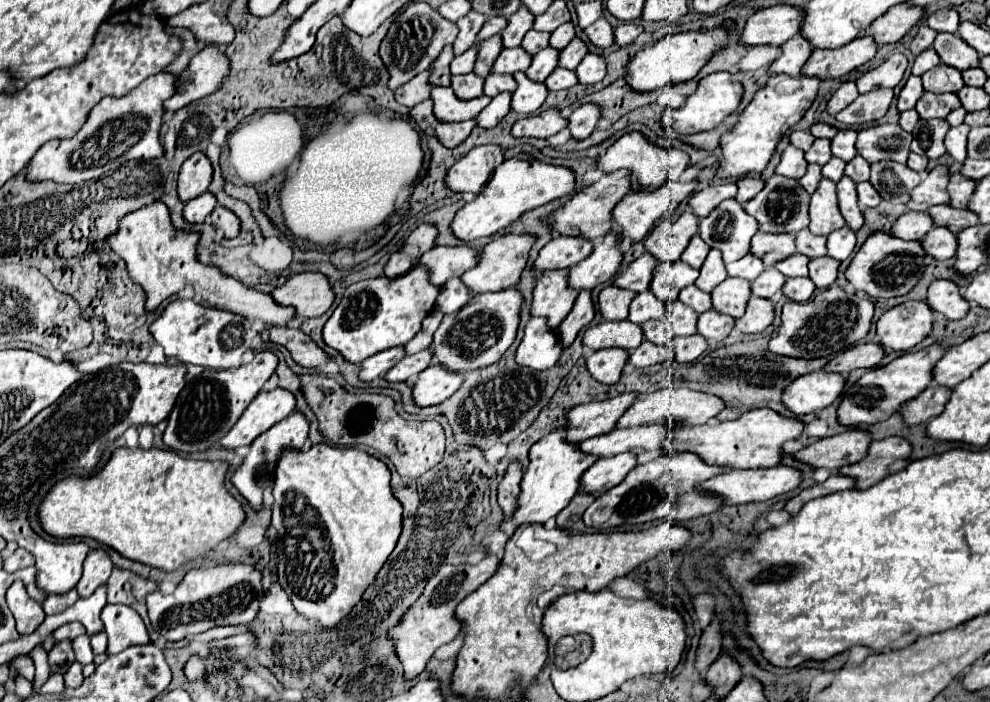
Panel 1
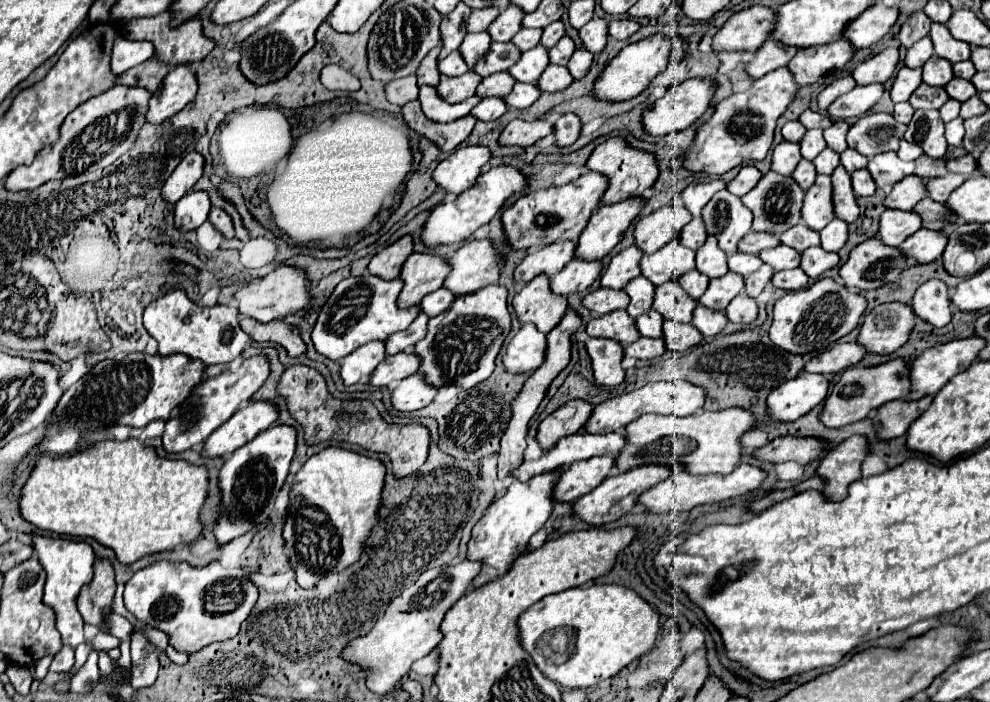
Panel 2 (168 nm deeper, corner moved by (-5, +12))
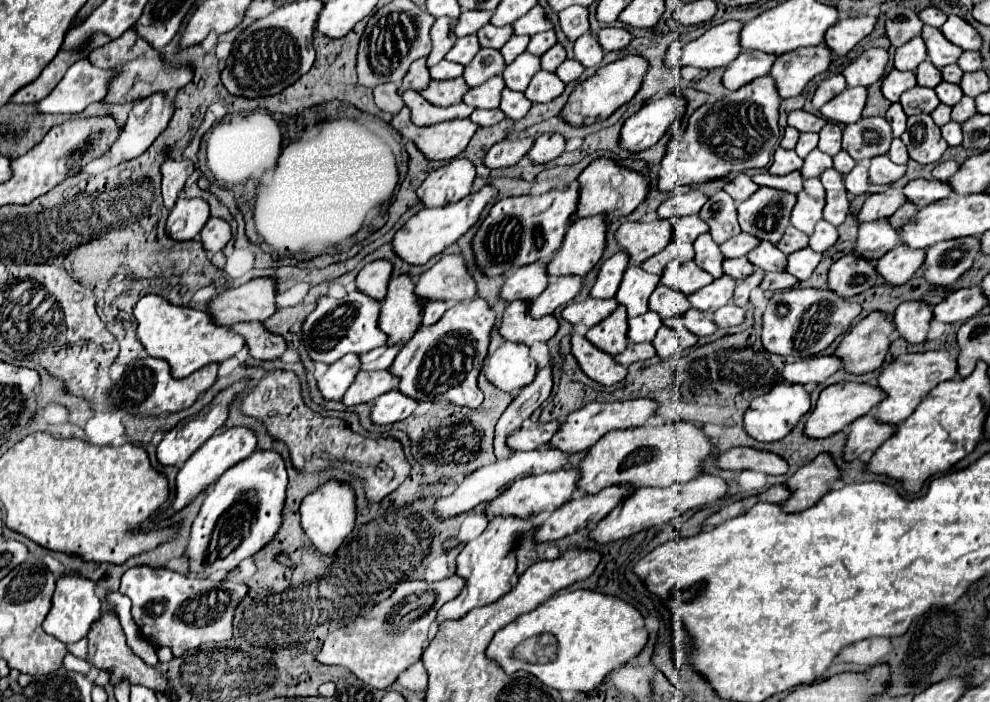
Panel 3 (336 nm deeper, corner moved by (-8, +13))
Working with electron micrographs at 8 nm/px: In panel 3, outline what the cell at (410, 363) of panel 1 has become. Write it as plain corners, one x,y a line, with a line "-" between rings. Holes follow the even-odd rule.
389,370
383,372
359,372
349,386
349,390
343,394
341,402
345,406
357,406
365,402
373,402
381,394
395,388
395,376
391,376

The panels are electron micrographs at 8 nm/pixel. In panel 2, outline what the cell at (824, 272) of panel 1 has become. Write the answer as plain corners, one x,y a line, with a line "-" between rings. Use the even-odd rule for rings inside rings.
812,247
802,253
800,267
816,281
824,271
834,269
838,265
838,253
828,253
822,247

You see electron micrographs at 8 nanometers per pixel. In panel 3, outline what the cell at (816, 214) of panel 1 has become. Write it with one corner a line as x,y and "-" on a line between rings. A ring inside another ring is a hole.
819,178
805,180
803,190
797,194
797,202
791,212
791,224
811,234
815,224
823,218
823,184
819,184

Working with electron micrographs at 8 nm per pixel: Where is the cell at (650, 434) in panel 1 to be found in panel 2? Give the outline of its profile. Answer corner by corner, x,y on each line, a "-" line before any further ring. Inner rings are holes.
574,433
568,435
564,439
560,439
556,443
554,449
546,451
540,459
536,461
524,461
512,475
526,481
528,477
536,475
536,473
544,473
548,469
560,469
560,467
568,467
574,461
582,461
582,459
590,459
596,455
612,455
616,457
624,447
624,433

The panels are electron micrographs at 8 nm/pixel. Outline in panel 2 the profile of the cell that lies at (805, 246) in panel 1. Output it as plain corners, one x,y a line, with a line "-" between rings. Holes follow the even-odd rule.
798,223
792,229
788,229
784,235
780,235
780,241
788,247
794,247
796,251
804,251
808,247
820,245
820,233
806,227
804,223

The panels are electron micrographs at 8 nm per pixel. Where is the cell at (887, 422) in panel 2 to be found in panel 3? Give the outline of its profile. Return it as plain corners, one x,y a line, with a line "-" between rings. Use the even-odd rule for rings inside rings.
871,414
857,418
851,426
847,426
845,432
845,448
843,448
843,460
851,462
859,458
863,452
871,450
875,452
879,444
883,444
887,438
893,436
897,428
889,424
879,424

